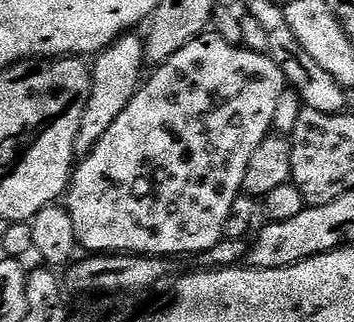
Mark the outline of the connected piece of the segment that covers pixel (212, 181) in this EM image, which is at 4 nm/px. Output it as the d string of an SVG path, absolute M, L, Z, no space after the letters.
M206 32L200 38L191 40L187 48L179 48L175 56L171 56L152 71L153 75L144 79L137 95L123 108L123 113L115 119L115 124L107 128L103 140L95 144L91 153L84 155L76 163L71 175L67 191L67 209L71 220L75 224L75 236L78 247L82 251L92 252L97 256L112 256L118 254L132 254L134 256L170 256L169 254L197 254L204 255L206 250L219 244L225 232L227 216L231 213L231 204L242 194L243 176L247 172L247 164L251 164L251 156L259 144L273 130L275 108L279 105L279 96L287 89L283 72L274 64L268 54L260 54L254 50L246 50L244 45L232 46L223 40L216 32Z

